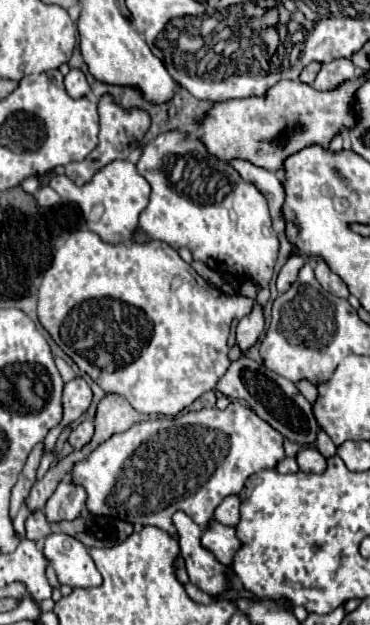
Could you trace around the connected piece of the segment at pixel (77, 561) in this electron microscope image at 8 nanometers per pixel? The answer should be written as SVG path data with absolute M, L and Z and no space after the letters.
M56 531L46 537L42 553L52 563L60 583L86 589L98 587L102 583L88 549L78 539Z

